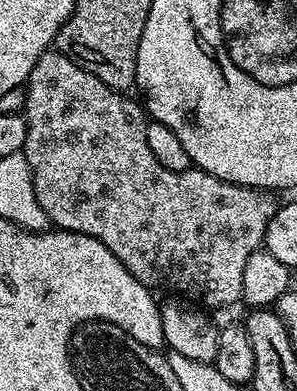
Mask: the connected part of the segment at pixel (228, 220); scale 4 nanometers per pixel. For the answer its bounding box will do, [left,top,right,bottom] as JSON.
[21,49,276,308]

